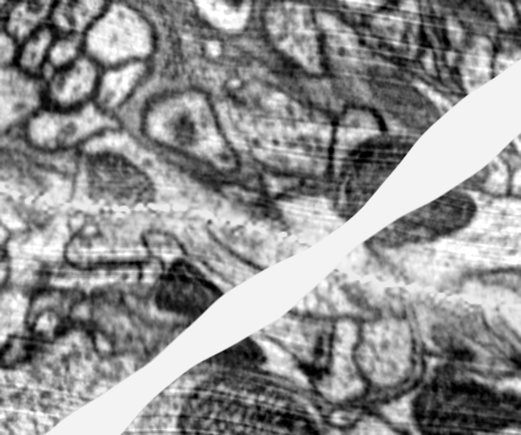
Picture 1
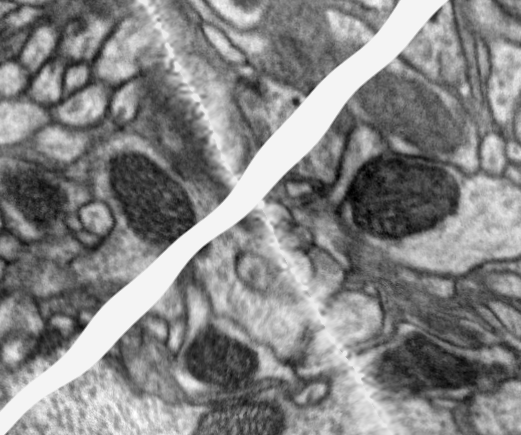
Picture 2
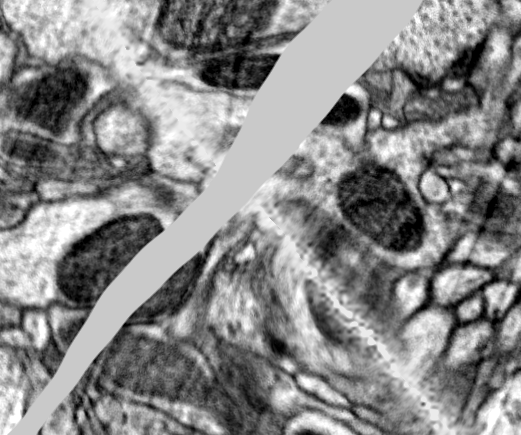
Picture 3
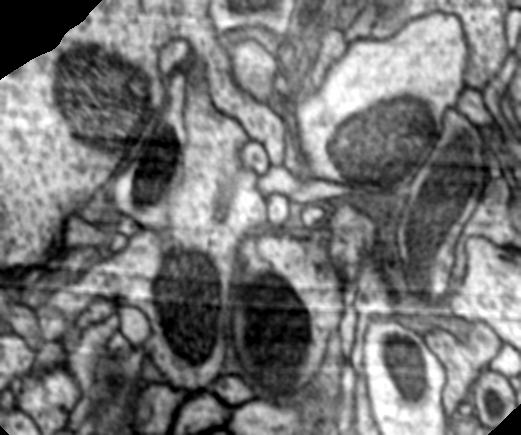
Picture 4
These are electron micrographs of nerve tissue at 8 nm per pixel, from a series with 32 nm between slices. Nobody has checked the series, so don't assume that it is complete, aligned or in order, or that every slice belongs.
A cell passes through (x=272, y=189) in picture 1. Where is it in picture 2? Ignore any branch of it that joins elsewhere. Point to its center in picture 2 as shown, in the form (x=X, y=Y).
(x=301, y=189)

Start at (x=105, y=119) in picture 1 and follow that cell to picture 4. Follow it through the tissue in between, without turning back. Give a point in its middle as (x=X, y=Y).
(x=155, y=408)

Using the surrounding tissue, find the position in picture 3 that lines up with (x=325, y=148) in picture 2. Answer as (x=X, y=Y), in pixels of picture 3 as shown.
(x=221, y=308)

